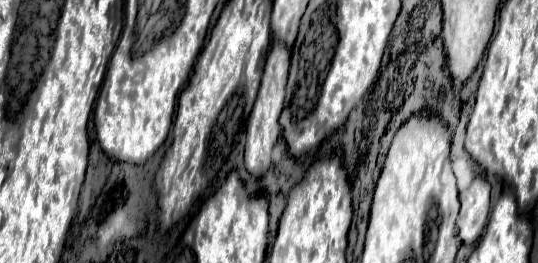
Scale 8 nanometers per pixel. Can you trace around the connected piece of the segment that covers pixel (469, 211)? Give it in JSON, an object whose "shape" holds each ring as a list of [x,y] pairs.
{"shape":[[[477,176],[471,186],[461,192],[461,212],[457,218],[457,230],[463,244],[475,244],[481,238],[489,216],[489,194],[491,186],[483,176]]]}

